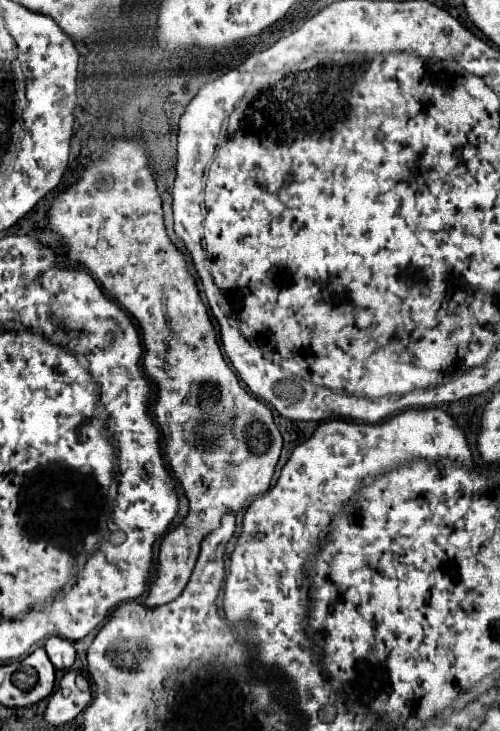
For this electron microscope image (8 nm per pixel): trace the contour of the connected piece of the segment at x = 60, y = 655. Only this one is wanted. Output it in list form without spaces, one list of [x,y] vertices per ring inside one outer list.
[[[49,637],[45,641],[45,651],[51,659],[51,663],[57,669],[69,669],[75,661],[75,647],[71,641],[61,639],[61,637]]]

